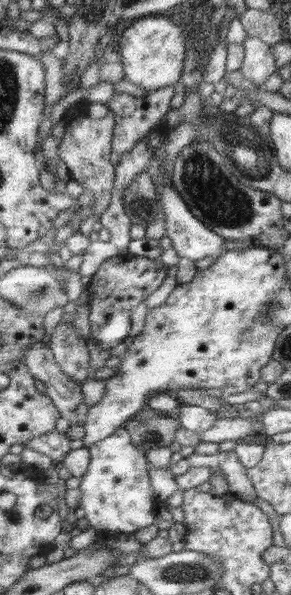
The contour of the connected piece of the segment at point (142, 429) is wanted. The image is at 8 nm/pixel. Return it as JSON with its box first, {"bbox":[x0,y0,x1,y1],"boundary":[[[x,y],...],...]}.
{"bbox":[125,408,180,454],"boundary":[[[145,408],[125,427],[133,442],[146,454],[151,447],[169,446],[176,441],[180,418],[175,414]]]}

